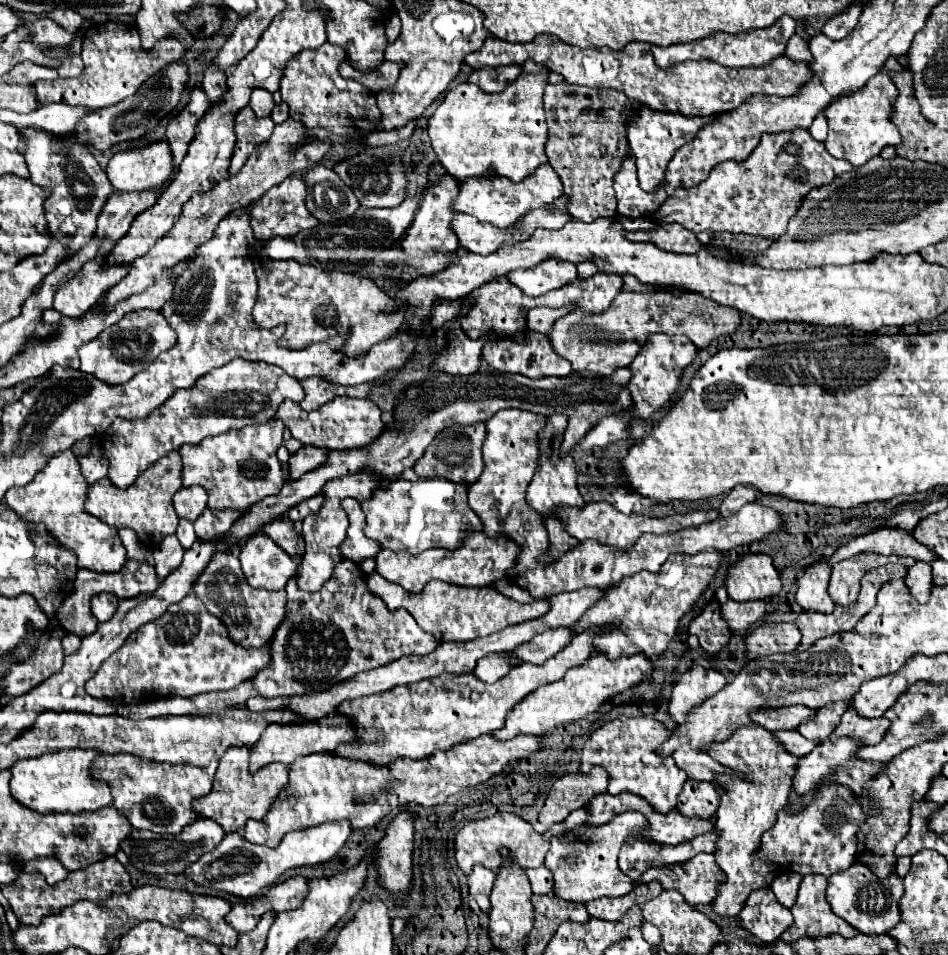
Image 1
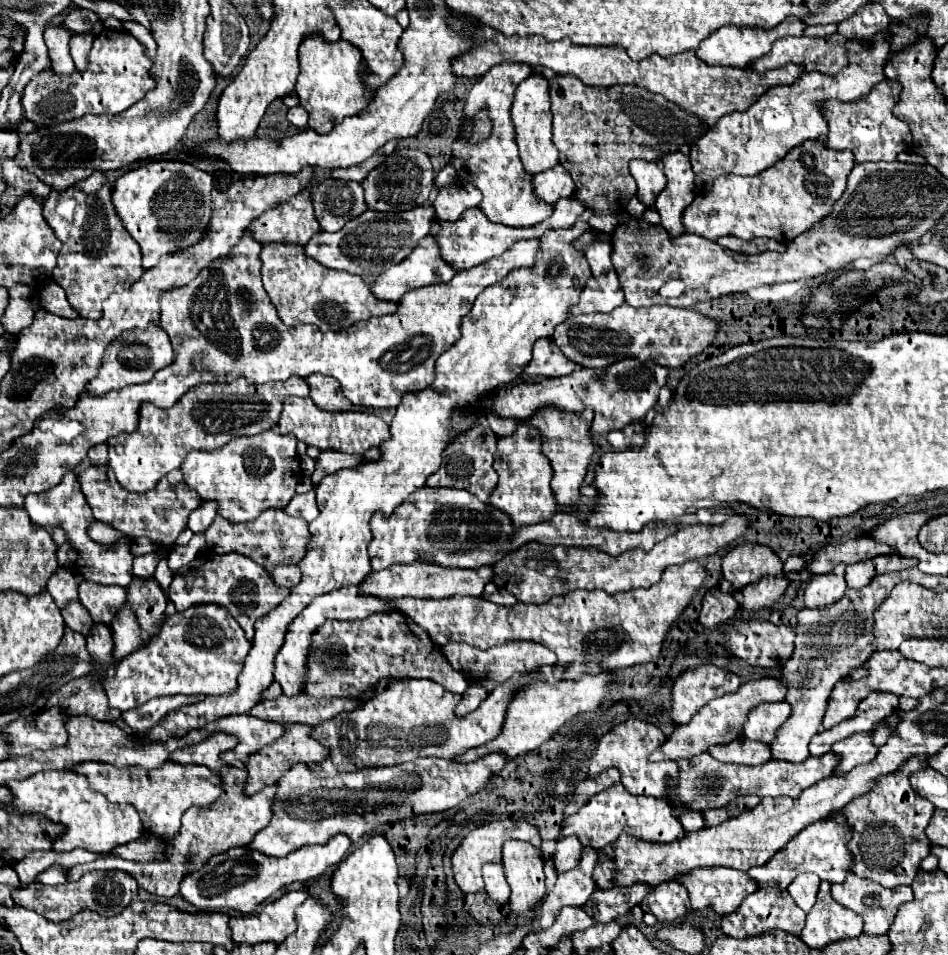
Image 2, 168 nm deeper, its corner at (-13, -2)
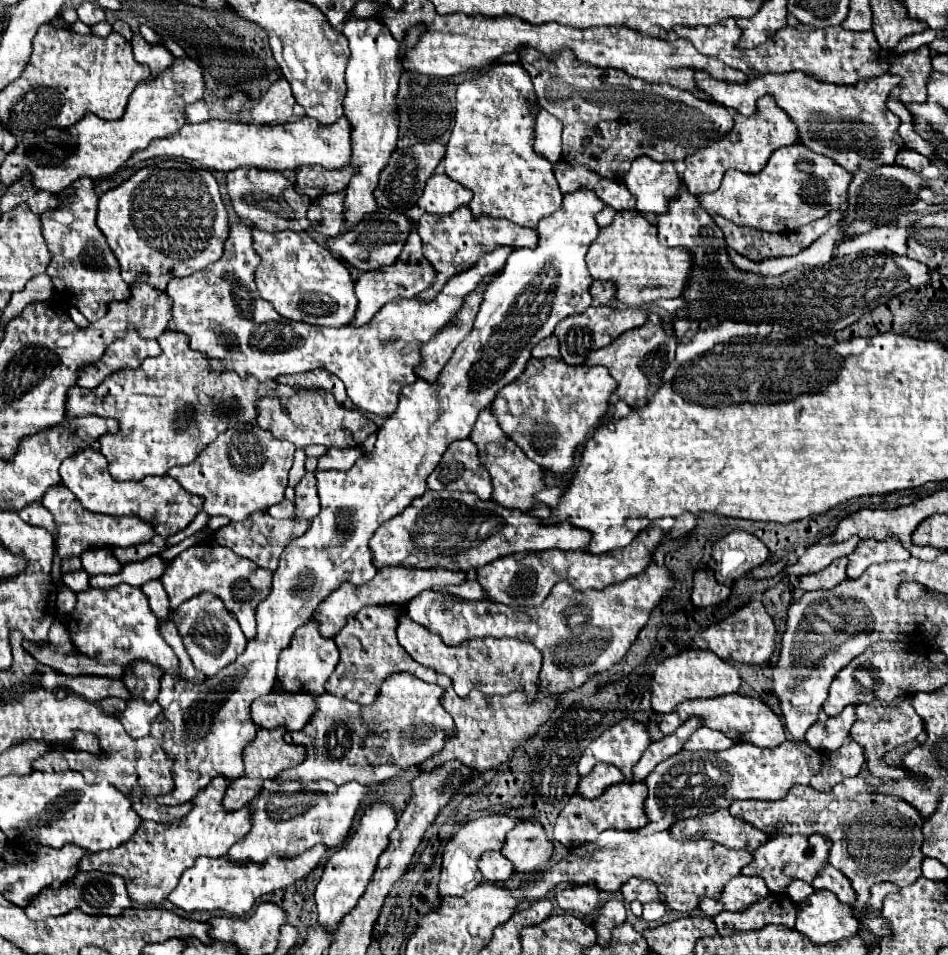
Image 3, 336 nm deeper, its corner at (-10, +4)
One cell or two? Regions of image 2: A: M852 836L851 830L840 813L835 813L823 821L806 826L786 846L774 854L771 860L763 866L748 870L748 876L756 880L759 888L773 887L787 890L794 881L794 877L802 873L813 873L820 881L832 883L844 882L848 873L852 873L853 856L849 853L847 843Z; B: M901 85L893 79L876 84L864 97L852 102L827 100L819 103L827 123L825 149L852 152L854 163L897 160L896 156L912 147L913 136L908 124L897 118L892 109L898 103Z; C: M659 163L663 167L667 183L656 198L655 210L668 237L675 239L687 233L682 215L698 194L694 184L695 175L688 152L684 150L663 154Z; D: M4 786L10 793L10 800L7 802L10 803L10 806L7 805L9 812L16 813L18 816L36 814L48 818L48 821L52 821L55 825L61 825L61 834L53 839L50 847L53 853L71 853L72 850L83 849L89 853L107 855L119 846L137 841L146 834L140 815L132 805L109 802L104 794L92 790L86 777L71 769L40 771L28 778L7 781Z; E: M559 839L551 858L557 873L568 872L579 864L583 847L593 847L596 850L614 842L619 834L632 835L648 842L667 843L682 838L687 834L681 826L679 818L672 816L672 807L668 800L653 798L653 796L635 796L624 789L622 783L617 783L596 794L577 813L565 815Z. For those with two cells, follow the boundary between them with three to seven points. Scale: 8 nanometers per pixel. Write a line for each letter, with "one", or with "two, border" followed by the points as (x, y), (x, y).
A: one
B: one
C: one
D: one
E: two, border (559, 839), (572, 835), (583, 846)

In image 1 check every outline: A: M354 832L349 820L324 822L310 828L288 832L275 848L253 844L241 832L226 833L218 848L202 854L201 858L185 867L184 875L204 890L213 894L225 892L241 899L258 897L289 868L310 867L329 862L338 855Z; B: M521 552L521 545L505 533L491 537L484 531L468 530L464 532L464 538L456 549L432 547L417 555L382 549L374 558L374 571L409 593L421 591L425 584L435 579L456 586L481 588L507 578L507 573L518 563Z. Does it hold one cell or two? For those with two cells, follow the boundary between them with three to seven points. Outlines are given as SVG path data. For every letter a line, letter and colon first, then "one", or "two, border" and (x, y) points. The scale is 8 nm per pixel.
A: one
B: one

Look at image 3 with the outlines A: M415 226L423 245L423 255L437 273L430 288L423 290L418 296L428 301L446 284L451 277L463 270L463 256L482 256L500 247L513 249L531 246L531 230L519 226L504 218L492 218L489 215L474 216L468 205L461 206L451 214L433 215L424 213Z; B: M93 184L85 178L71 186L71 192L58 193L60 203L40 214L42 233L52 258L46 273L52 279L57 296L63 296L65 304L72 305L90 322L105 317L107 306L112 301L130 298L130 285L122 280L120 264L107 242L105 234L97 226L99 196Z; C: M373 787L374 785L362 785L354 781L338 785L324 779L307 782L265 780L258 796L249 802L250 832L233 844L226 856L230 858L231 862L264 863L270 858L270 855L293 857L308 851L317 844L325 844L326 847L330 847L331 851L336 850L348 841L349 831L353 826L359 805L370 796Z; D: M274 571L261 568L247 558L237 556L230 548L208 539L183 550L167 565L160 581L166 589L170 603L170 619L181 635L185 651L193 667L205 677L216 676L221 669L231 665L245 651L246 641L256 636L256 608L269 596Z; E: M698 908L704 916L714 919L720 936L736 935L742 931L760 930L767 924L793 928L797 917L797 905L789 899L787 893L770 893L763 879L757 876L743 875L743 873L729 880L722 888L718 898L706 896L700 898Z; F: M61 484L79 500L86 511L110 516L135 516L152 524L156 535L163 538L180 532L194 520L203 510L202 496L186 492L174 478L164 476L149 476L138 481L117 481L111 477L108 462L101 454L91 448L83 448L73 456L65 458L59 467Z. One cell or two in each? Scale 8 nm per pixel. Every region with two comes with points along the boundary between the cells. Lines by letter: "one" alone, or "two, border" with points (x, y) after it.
A: one
B: one
C: one
D: two, border (172, 609), (196, 593), (209, 591), (221, 600), (247, 639)
E: two, border (770, 893), (743, 910), (723, 910), (713, 918)
F: one

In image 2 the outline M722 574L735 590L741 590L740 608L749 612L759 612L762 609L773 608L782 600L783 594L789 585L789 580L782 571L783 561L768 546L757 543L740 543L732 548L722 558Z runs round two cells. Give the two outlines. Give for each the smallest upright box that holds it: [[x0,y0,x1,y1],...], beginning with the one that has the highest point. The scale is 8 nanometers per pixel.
[[721,543,785,591],[740,576,789,612]]

